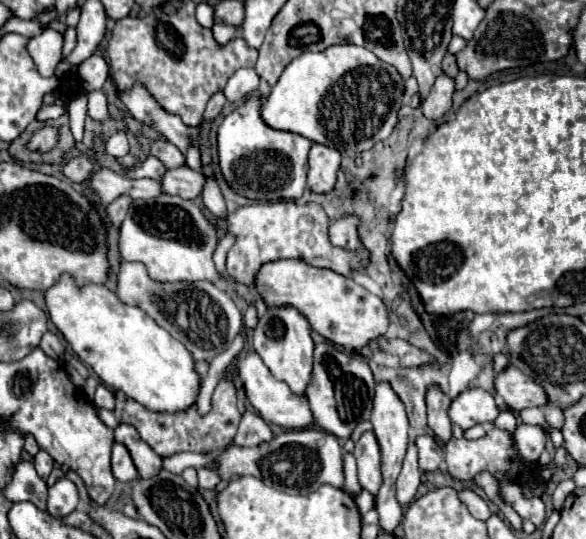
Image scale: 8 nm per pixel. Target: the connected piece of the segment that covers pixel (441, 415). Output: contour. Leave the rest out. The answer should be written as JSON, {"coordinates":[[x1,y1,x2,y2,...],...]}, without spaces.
{"coordinates":[[430,385,426,391,426,409,428,409,428,425,436,433,436,437,446,443,452,437,450,431,450,417,448,417,448,407,450,407,450,397,438,387]]}

